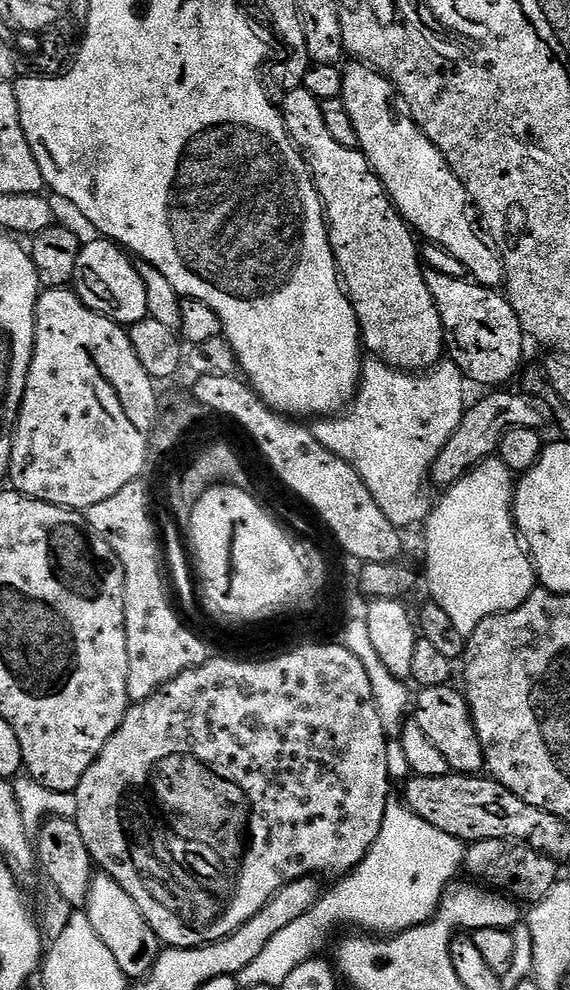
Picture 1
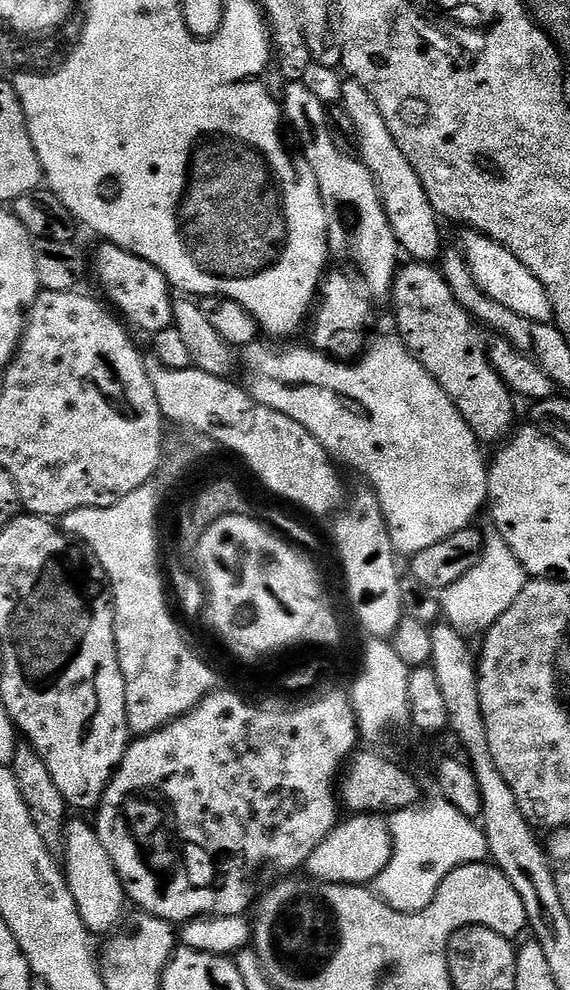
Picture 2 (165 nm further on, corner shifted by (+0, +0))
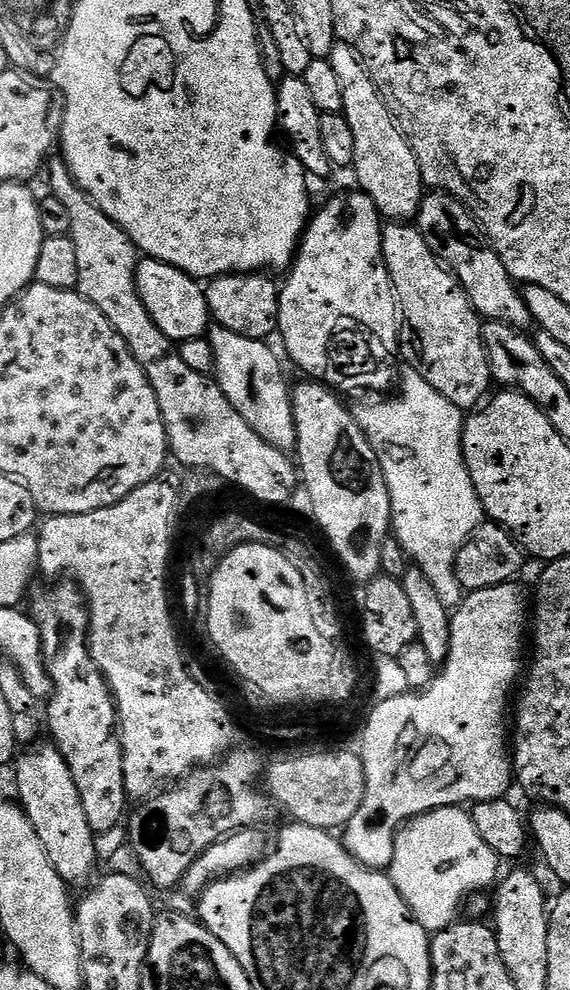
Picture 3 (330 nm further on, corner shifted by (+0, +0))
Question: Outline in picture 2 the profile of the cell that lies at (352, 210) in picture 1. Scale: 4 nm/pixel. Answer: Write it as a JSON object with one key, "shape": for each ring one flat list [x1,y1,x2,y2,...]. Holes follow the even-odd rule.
{"shape":[[292,82,285,87,282,101,282,116,292,123,296,136,300,139,300,148,304,151,303,163,314,174,318,182,318,190,322,194,324,207,328,209,328,247,333,253,341,252,344,256,352,256,360,276,364,279,363,287,367,295,387,297,392,291,396,273,402,264,400,243,394,238,394,230,390,230,390,222,386,218,384,203,376,189,376,179,360,159,342,154,338,146,330,138,328,129,328,108,302,82],[339,208,352,208,356,215,356,225,352,232,342,217,336,216]]}

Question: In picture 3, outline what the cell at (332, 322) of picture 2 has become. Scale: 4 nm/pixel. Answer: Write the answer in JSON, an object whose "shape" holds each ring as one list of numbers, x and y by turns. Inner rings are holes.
{"shape":[[359,190,353,191,353,196,336,196,320,213,313,215,308,221,303,236,300,237,300,247,296,250,296,259,293,260,291,268,287,269,286,277,288,281,280,288,280,309,278,310,279,339,284,339,284,348,288,351,288,356,305,372,305,377,316,382,324,381,324,372,328,372,328,356,324,356,324,344,328,344,328,332,332,332,332,324,340,321,340,316,356,316,357,322,362,322,364,332,371,334,379,343,385,344,395,349,398,344,398,305,396,303,396,293,392,291,392,279,388,273,388,267,382,254,382,217,380,211,374,206,370,197]]}

